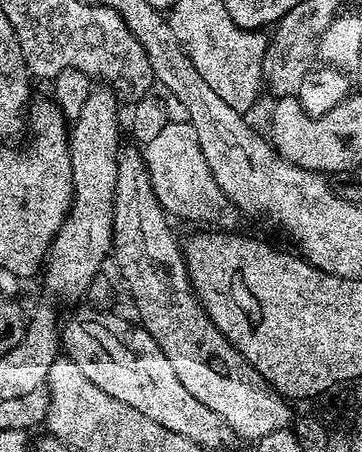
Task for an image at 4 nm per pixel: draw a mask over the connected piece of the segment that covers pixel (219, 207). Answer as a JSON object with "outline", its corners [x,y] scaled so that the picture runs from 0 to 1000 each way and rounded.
{"outline":[[[470,265],[414,314],[398,316],[395,338],[406,381],[417,389],[417,416],[428,416],[428,434],[456,471],[489,482],[525,482],[533,491],[591,491],[599,504],[644,504],[660,485],[660,467],[641,442],[616,427],[583,372],[572,372],[572,354],[561,354],[561,327],[550,327],[550,299],[519,265]]]}

